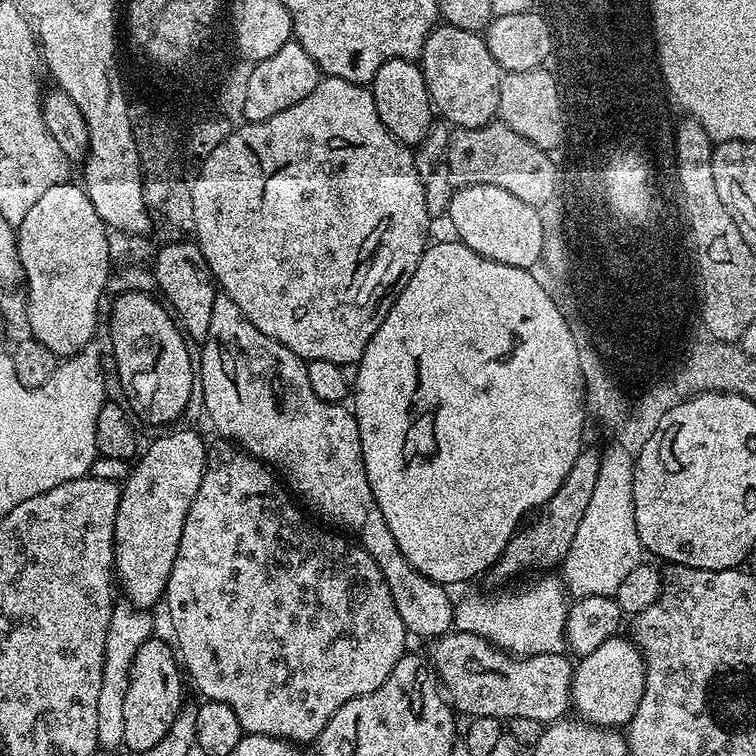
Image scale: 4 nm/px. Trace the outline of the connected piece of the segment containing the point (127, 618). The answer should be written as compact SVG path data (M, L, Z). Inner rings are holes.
M127 602L117 603L112 609L110 626L106 636L106 654L102 670L102 690L98 692L98 738L97 745L104 748L124 748L126 722L122 718L122 706L126 706L126 690L136 651L153 635L152 620L147 611L133 608Z

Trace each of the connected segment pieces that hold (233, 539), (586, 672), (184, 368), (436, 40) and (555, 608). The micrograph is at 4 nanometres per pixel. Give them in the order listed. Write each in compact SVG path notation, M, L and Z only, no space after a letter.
M231 442L219 443L208 448L202 486L198 486L198 494L194 494L190 514L186 514L182 542L170 570L166 605L168 604L168 616L172 619L172 628L176 631L174 644L187 673L189 670L192 674L201 697L226 702L226 706L230 706L230 710L238 714L238 722L242 722L245 733L273 736L297 746L305 746L304 744L311 740L313 743L320 737L326 722L330 722L330 718L341 706L354 698L378 690L378 686L382 686L386 678L390 678L394 666L406 654L404 643L410 640L410 634L404 628L402 618L398 618L398 610L394 606L390 586L386 586L386 578L382 578L382 570L378 570L374 558L370 558L367 550L335 531L323 532L322 529L315 528L296 509L297 501L290 495L289 489L277 477L277 481L272 477L274 472L271 467L265 466L256 457L248 455Z
M617 634L612 636L598 650L579 657L572 674L572 703L579 719L601 728L615 729L631 724L638 706L642 702L646 674L644 658L631 639Z
M132 290L122 293L113 302L112 356L116 359L116 376L124 387L123 399L130 405L131 411L135 415L137 412L148 424L168 424L187 410L192 400L192 388L194 392L198 384L198 376L194 371L194 356L188 353L190 344L185 333L178 327L169 309L150 295L147 291Z
M437 26L426 38L422 57L424 81L432 107L456 128L481 128L493 123L500 111L502 70L490 54L488 41L479 32Z
M544 574L541 580L520 588L517 592L508 592L505 596L468 596L457 603L454 608L454 628L458 632L469 632L475 636L486 638L497 648L504 649L517 656L537 656L543 652L563 653L566 648L564 631L568 621L570 597L564 587L564 581L559 575Z

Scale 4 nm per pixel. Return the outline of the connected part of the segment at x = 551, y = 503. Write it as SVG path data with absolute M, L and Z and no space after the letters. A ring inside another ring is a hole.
M585 447L578 454L578 458L574 462L574 466L570 468L570 474L564 479L564 484L548 499L547 504L543 505L542 513L533 522L532 528L517 531L512 539L508 541L504 548L504 554L496 561L494 565L494 573L500 580L508 580L511 576L516 576L519 572L524 572L527 568L544 568L540 570L552 570L555 566L563 565L566 554L570 550L570 542L574 542L574 534L578 534L578 522L582 522L582 514L586 514L586 506L590 506L590 498L594 495L594 482L598 482L598 470L600 469L601 453L595 452L594 449Z

